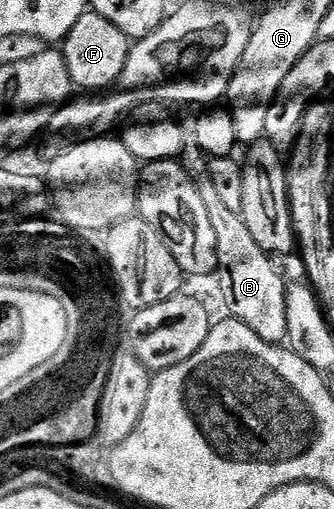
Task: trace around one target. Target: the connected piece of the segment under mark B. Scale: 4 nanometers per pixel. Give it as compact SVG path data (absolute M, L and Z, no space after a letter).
M194 140L187 141L180 157L185 172L191 176L198 188L202 204L209 213L213 225L216 244L217 274L229 303L233 318L246 324L258 334L260 339L272 345L279 345L287 339L286 302L287 283L278 274L273 259L265 253L254 236L251 235L244 219L223 205L208 176L207 155Z

